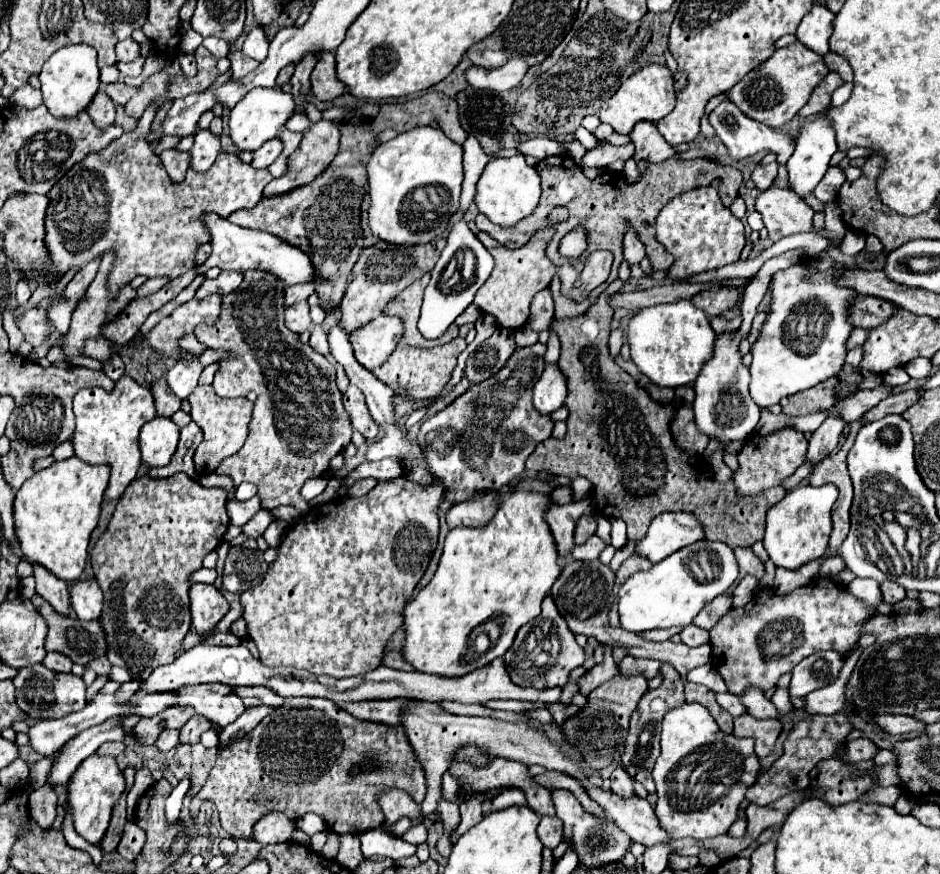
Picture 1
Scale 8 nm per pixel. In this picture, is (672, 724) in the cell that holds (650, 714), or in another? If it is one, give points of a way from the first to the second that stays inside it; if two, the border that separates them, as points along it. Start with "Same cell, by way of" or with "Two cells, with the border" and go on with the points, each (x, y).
Two cells, with the border (652, 775), (652, 770), (661, 754), (661, 727), (664, 714), (667, 714), (669, 709), (684, 704), (685, 701)

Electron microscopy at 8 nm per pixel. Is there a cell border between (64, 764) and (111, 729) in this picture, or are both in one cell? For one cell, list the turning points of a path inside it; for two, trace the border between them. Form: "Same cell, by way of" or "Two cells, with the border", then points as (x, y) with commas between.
Same cell, by way of (90, 746)

